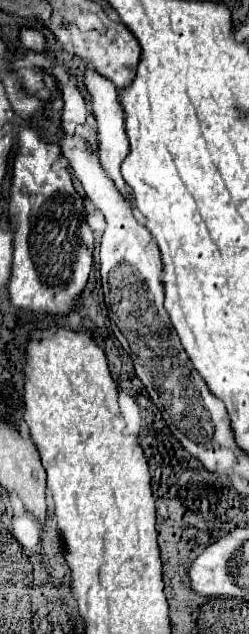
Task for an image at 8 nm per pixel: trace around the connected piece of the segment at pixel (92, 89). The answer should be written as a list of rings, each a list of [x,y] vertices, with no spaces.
[[[85,66],[83,84],[85,84],[87,92],[89,92],[91,112],[93,112],[95,122],[97,122],[97,154],[99,154],[99,162],[101,162],[105,174],[113,180],[113,184],[121,192],[121,196],[127,202],[133,202],[133,196],[127,190],[127,184],[125,184],[125,180],[123,180],[123,176],[119,172],[121,162],[129,154],[129,140],[127,140],[127,134],[125,134],[125,112],[123,112],[123,106],[119,102],[119,90],[115,88],[115,84],[109,78],[105,78],[99,72],[95,72],[93,66]]]

